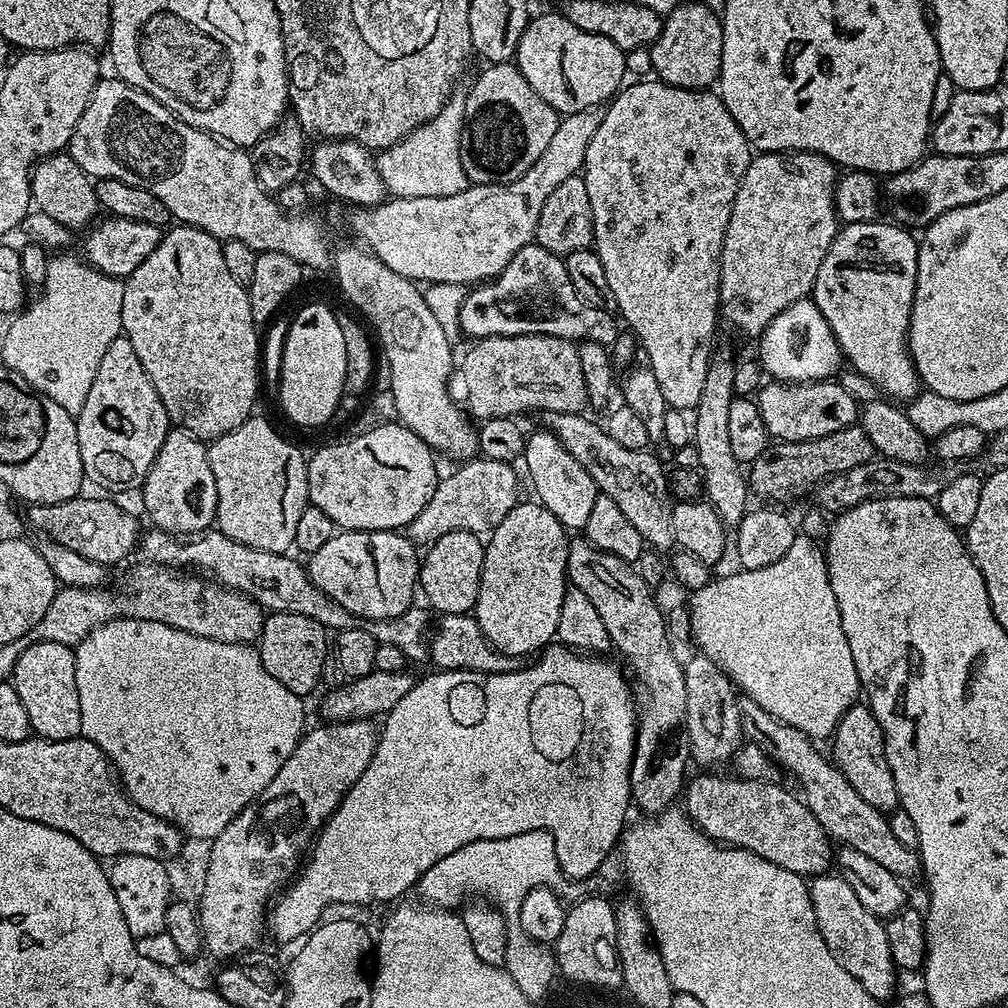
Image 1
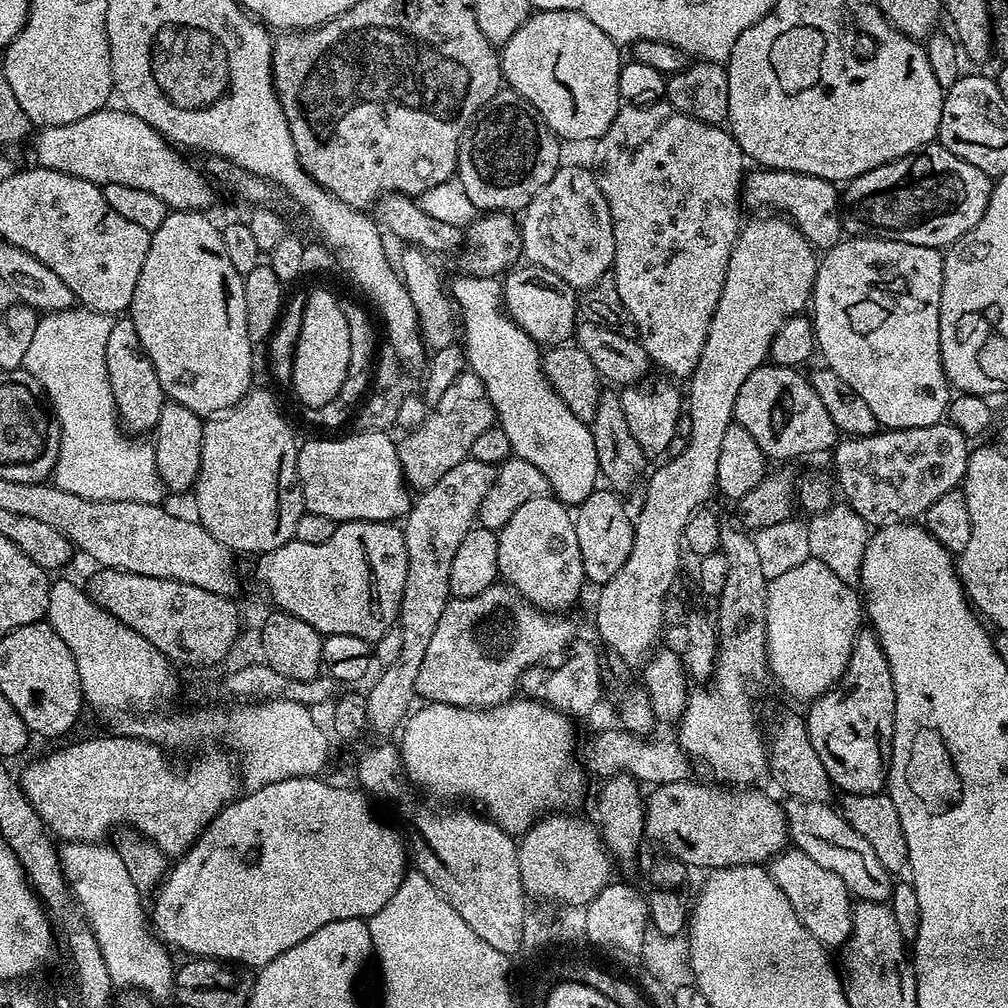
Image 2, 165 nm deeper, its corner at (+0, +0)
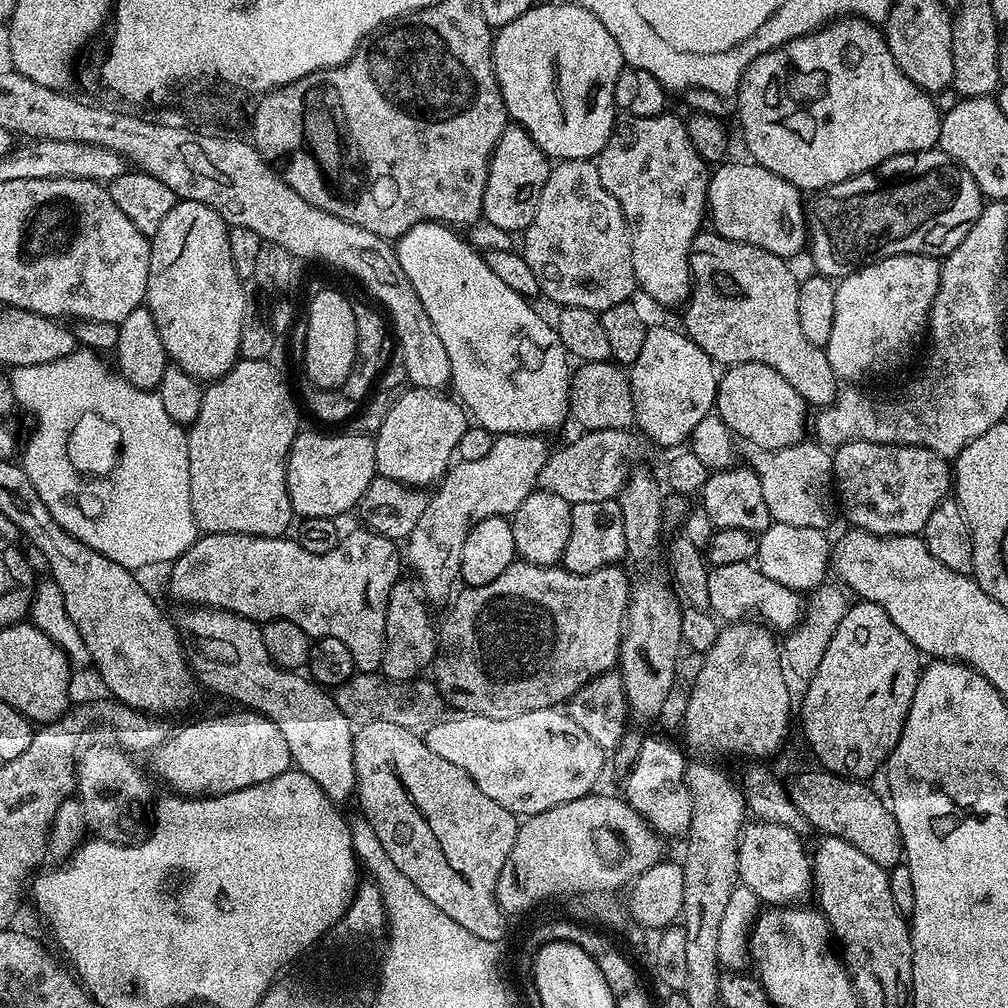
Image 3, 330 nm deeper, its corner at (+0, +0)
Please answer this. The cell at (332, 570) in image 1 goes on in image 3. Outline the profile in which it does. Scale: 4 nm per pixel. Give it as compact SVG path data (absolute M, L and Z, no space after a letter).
M359 530L343 537L330 554L310 554L310 550L302 550L295 539L281 538L278 536L251 536L250 534L238 534L237 532L210 532L201 535L191 546L180 555L177 560L172 561L168 576L168 588L172 591L172 596L176 600L186 600L190 606L207 606L210 608L221 608L227 612L237 612L240 616L245 616L248 620L257 622L267 622L269 620L289 620L294 622L294 626L301 628L308 637L321 640L322 638L338 638L338 642L343 642L349 648L350 654L356 663L357 673L380 672L382 662L382 650L386 646L386 602L390 598L390 590L401 579L400 560L402 564L402 552L398 549L397 541L388 540L382 534Z

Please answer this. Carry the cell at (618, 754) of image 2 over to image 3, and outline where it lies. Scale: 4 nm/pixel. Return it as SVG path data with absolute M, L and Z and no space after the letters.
M560 706L530 710L530 714L518 714L515 718L456 714L453 720L435 721L423 738L434 754L466 770L486 798L498 802L517 818L589 795L604 772L605 749L592 741Z

